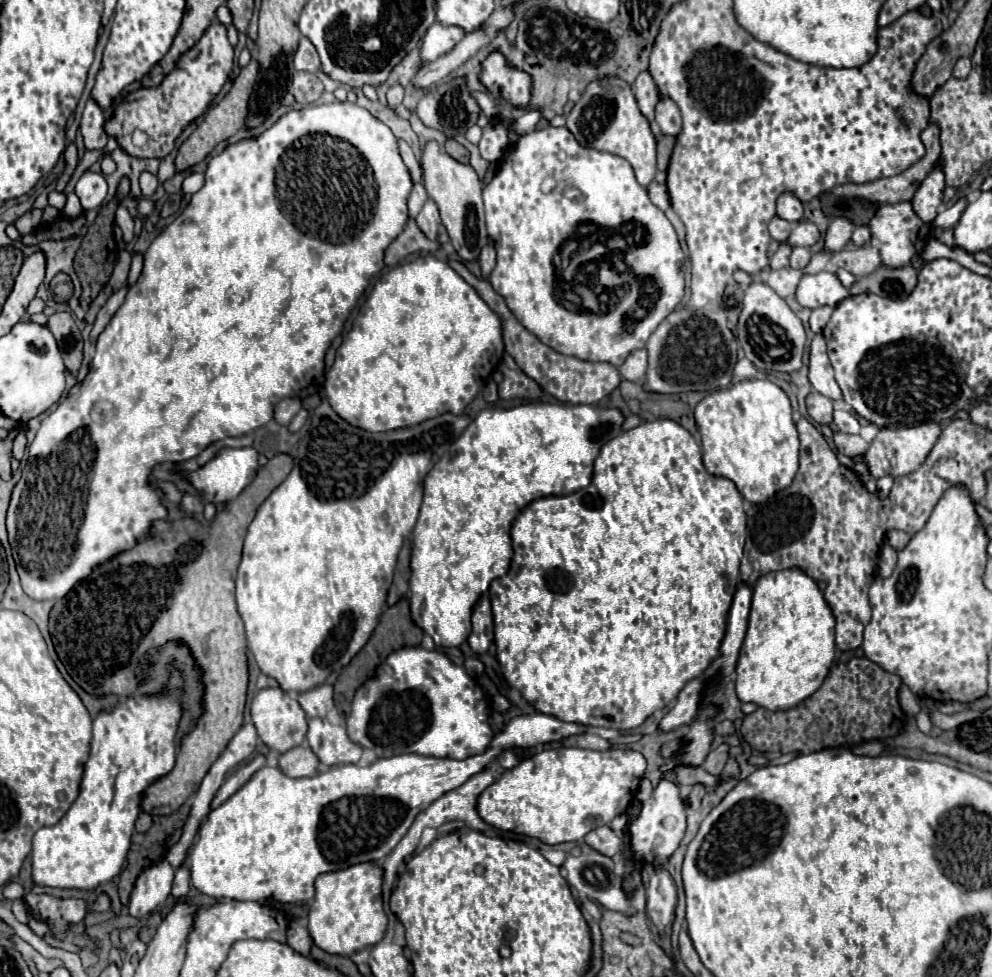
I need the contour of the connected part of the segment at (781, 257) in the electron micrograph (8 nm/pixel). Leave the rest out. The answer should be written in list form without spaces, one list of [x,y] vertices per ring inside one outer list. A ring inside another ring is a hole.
[[[780,245],[780,249],[772,255],[770,259],[770,267],[772,269],[782,269],[782,267],[788,267],[788,257],[790,257],[790,247],[788,245]]]

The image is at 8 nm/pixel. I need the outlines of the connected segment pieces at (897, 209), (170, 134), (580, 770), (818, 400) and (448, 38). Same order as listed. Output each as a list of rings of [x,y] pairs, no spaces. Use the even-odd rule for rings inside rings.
[[[908,201],[906,203],[896,203],[896,205],[882,205],[868,225],[870,225],[872,237],[878,239],[882,265],[886,265],[886,267],[904,267],[904,265],[908,265],[930,239],[930,225],[924,223],[914,213],[912,203],[908,203]]]
[[[216,23],[208,27],[202,39],[178,59],[176,69],[162,81],[160,87],[138,89],[130,93],[128,97],[124,97],[118,103],[114,117],[106,121],[104,125],[106,133],[116,137],[120,147],[132,157],[164,159],[174,149],[174,143],[182,135],[182,131],[210,109],[214,97],[220,93],[220,89],[228,81],[232,67],[234,67],[234,49],[228,43],[224,25]],[[136,129],[148,135],[148,143],[142,147],[132,143],[132,133]]]
[[[544,749],[520,761],[484,789],[478,797],[478,813],[486,823],[502,831],[536,837],[546,845],[578,841],[588,831],[608,825],[626,811],[644,771],[644,755],[632,749]]]
[[[810,393],[808,395],[808,399],[806,399],[806,405],[808,405],[808,413],[810,413],[810,417],[816,421],[816,423],[820,423],[820,425],[830,425],[832,423],[832,413],[834,413],[834,409],[832,409],[832,401],[828,399],[828,397],[824,397],[824,395],[820,395],[820,393]]]
[[[434,23],[422,41],[422,61],[434,61],[440,55],[446,55],[454,49],[454,45],[464,37],[460,27],[446,27],[442,23]]]

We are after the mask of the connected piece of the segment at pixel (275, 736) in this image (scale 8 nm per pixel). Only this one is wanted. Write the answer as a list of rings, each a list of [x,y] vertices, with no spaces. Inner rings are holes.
[[[280,687],[276,689],[260,689],[258,695],[252,701],[252,723],[258,731],[258,737],[274,751],[284,753],[296,745],[302,743],[306,735],[306,715],[296,699],[292,699],[286,691]]]

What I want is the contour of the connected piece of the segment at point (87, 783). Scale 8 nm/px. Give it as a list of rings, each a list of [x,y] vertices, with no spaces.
[[[178,673],[172,675],[168,683],[168,693],[162,697],[128,697],[112,713],[100,713],[94,719],[94,737],[90,745],[90,757],[84,765],[84,775],[80,781],[80,793],[68,813],[52,827],[42,827],[34,835],[32,849],[32,881],[40,887],[56,889],[96,889],[98,885],[110,881],[120,873],[126,853],[130,849],[130,837],[134,833],[134,821],[140,813],[142,791],[166,775],[174,767],[176,759],[176,725],[180,719],[178,705]]]

